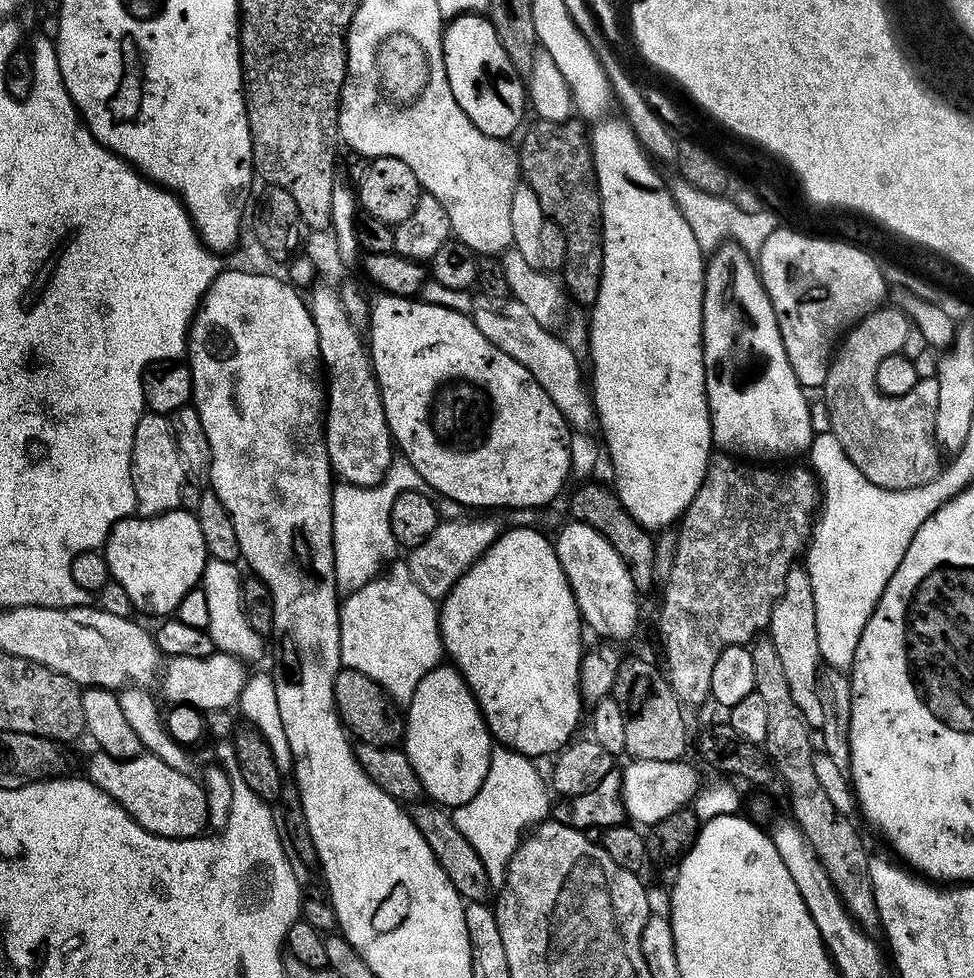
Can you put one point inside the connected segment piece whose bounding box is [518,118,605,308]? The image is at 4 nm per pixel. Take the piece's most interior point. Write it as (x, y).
(555, 159)

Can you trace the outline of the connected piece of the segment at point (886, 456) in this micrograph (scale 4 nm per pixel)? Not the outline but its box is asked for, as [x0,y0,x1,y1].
[822,306,941,490]

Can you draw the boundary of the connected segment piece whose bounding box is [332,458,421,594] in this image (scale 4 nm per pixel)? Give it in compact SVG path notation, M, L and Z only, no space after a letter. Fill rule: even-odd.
M396 458L388 467L383 482L373 488L360 488L357 484L343 482L333 487L332 541L336 586L341 593L357 592L397 559L398 545L394 530L390 530L390 510L394 510L394 498L398 498L398 494L415 489L420 483L420 475L414 466L410 466L408 460Z

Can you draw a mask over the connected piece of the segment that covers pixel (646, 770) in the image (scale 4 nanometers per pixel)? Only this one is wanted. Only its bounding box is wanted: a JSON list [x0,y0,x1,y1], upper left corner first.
[620,758,702,826]

